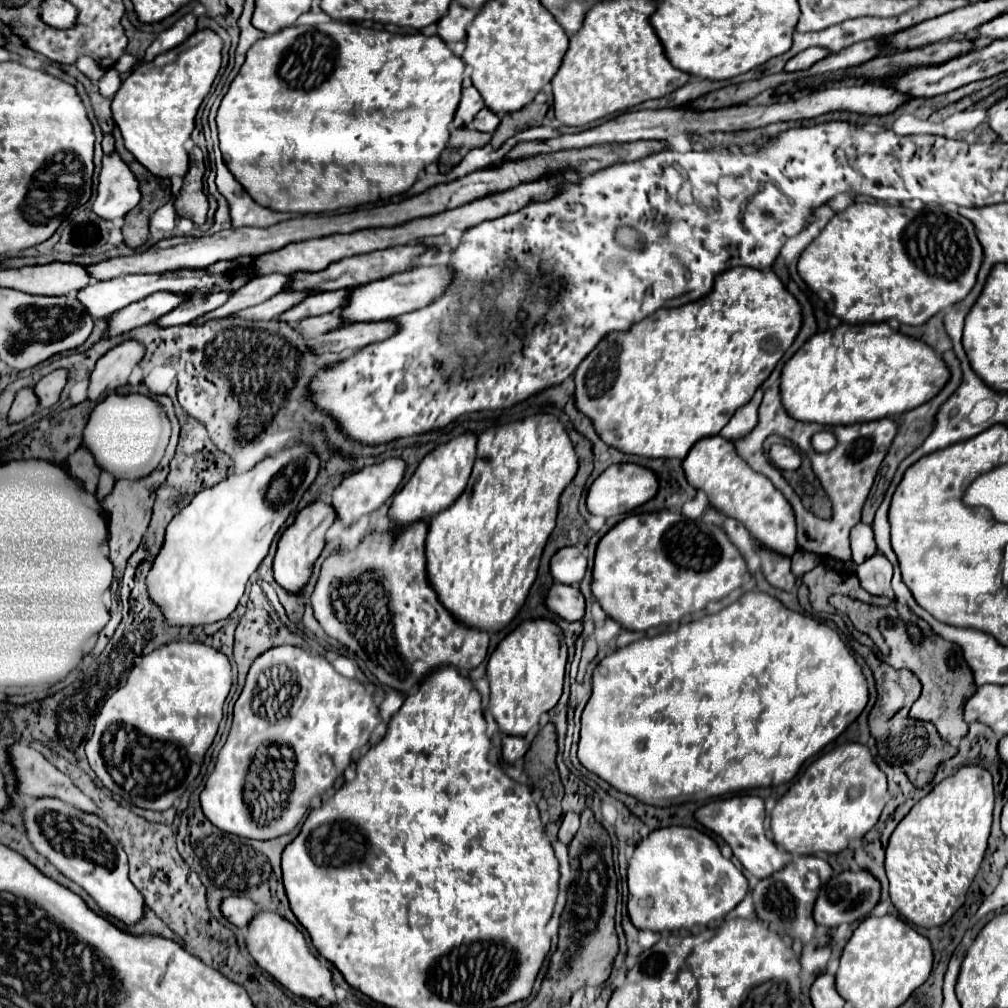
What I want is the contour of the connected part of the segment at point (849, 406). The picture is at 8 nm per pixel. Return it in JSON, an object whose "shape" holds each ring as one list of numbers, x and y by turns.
{"shape":[[885,321,867,325,841,323,835,329,815,333,805,345,785,363,781,373,781,401,791,417,821,425,851,425,883,417,895,417,913,407,919,407,935,397,949,381,951,373,927,343,893,331]]}

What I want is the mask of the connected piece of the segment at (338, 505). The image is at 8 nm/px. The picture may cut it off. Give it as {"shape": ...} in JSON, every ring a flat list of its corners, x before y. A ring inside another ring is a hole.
{"shape":[[391,457,391,459,383,459,381,463,367,465,367,467,359,469,357,473,345,477,341,481,341,485,331,493,331,505,335,507,337,517,345,525,353,525,359,521,361,515,379,509,399,487,399,483,403,479,403,471,405,471,405,461,399,457]]}

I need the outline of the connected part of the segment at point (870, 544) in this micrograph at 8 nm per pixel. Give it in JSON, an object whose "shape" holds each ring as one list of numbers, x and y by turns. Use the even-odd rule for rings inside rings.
{"shape":[[865,523,855,525,851,529,849,539,851,539,851,561,857,563,857,565,877,553,877,545,875,545,875,539,873,539,871,525,865,525]]}

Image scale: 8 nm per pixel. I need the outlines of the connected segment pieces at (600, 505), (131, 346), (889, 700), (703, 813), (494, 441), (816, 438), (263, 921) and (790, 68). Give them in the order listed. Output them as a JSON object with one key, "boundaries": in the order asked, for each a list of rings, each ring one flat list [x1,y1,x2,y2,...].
{"boundaries":[[[635,463,611,465,593,481,589,495,587,495,587,509,591,515,601,515,601,517,623,515,623,513,629,513,635,507,647,503,649,499,653,499,657,489,659,489,659,481,651,469,635,465]],[[135,339,123,341,117,347,109,349,95,365,91,373,89,399,97,401,103,393,113,393,115,389,127,385,129,373,143,359,145,349]],[[869,657,867,663,871,667,878,692,877,701,868,716,868,724,871,735,877,741,879,755,889,765,899,765,915,787,925,787,931,783,939,763,953,757,955,749,939,737,931,723,913,721,909,717,909,707,921,691,921,681,909,669,893,669,889,665,881,665,881,661,875,657]],[[739,795,731,799,719,799,711,801,705,807,697,811,697,821,717,833,719,837,725,839,725,843,731,847,733,855,743,863,747,871,751,871,757,879,765,879,779,869,783,869,787,863,791,863,791,855,787,851,781,851,775,847,773,841,765,837,763,821,765,821,765,807,763,799,755,795]],[[537,413,531,417,525,417,521,421,515,423,505,423,505,425,497,425,497,427,489,427,479,435,477,441,477,459,469,477,469,483,465,487,465,491,461,493,461,497,457,501,453,501,447,509,443,509,441,513,437,513,429,525,429,535,427,535,427,543,425,543,425,551,427,551,427,571,429,571,429,581,435,587,441,603,455,615,457,621,469,625,469,627,477,627,483,631,499,631,505,625,509,625,513,621,513,617,517,615,519,607,525,603,525,597,537,577,537,567,539,567,539,559,543,553,543,547,547,543,547,537,551,535,551,531,555,529,555,517,557,517,557,507,559,507,559,497,563,493,563,489,571,483,571,479,575,477,579,469,577,463,577,453,573,449,573,443,563,427,563,423,551,415,551,413]],[[819,431,811,437,811,447,817,451,817,453,825,453,825,451,831,451,835,447,835,435,831,431]],[[259,911,257,917,253,917,245,939,247,939,247,949,251,957,293,995,309,999,313,1003,319,1001,321,1007,329,1007,337,1003,331,971,311,953,303,933,293,923,285,921,277,913]],[[811,47,811,49,805,49,805,51,801,51,799,55,795,55,791,61,787,61,785,71,787,71,787,73,805,71,805,69,809,69,811,65,815,65,817,61,825,59,827,55,829,55,829,51,823,49,823,47]]]}

